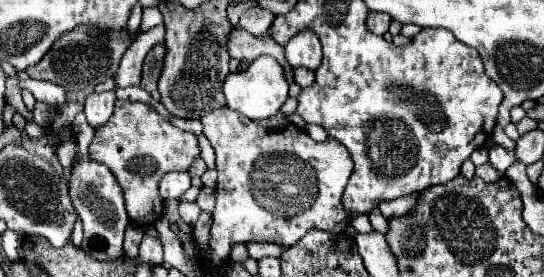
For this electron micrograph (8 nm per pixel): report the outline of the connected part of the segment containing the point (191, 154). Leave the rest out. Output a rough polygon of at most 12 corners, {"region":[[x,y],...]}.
{"region":[[117,100],[89,156],[117,176],[129,218],[163,216],[159,180],[189,170],[197,136]]}

